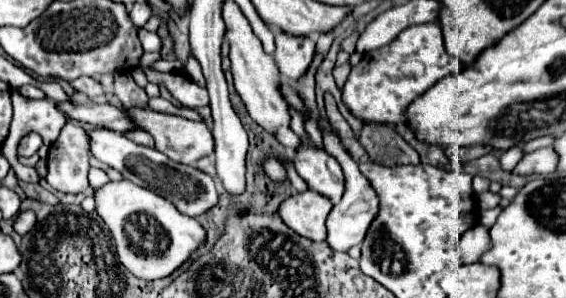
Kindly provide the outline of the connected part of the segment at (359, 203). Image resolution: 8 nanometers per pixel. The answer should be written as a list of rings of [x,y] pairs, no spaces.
[[[324,136],[324,148],[340,162],[340,166],[344,170],[344,178],[346,178],[346,192],[342,196],[342,202],[332,208],[332,212],[328,214],[328,220],[326,220],[326,228],[328,228],[326,242],[332,250],[346,252],[364,240],[366,230],[378,212],[378,198],[376,198],[376,192],[372,190],[370,182],[360,174],[358,164],[348,154],[344,154],[342,146],[338,144],[338,140],[334,136]]]

